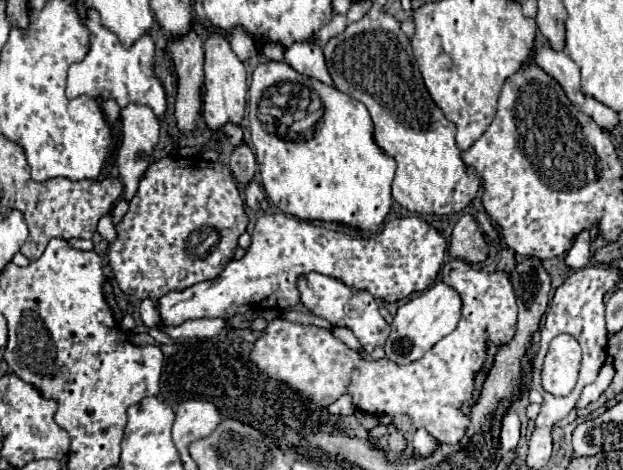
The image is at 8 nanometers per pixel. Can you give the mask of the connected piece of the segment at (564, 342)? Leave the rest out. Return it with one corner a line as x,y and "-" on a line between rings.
560,335
550,341
550,349
542,369
542,387
552,395
568,395
576,381
580,369
580,349
572,335

